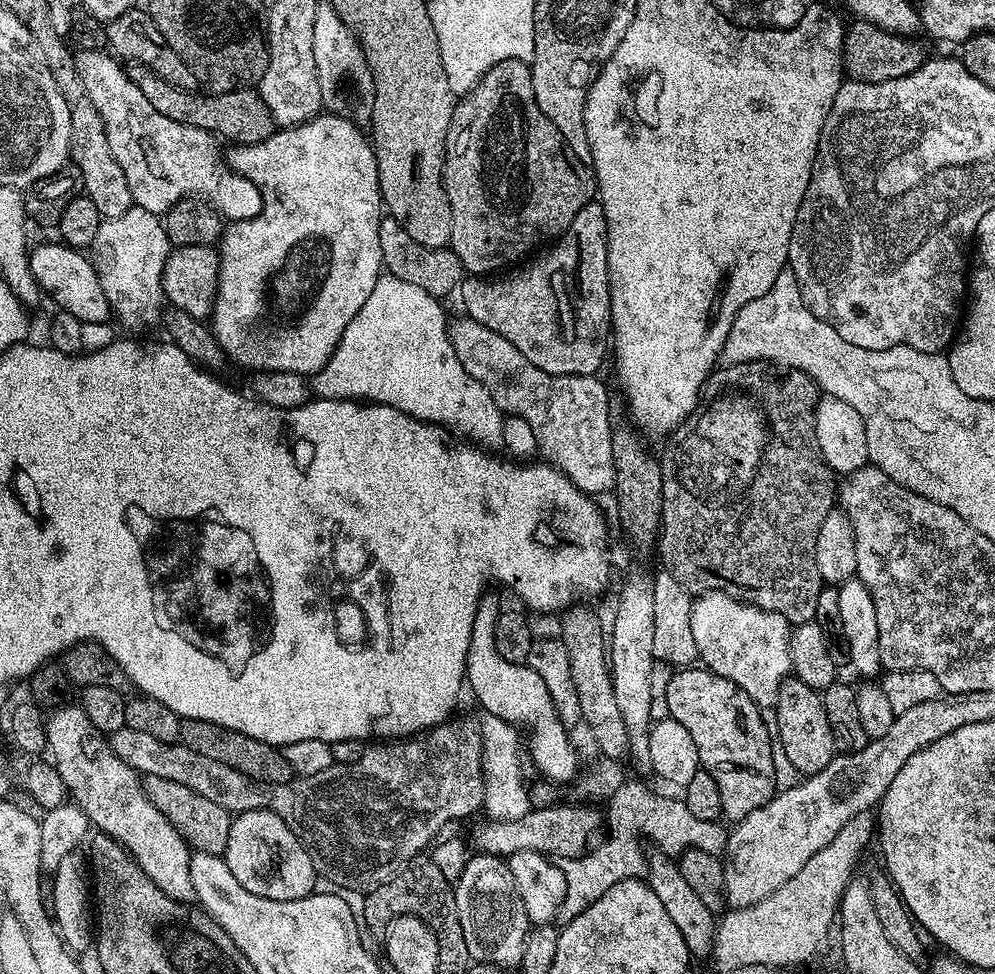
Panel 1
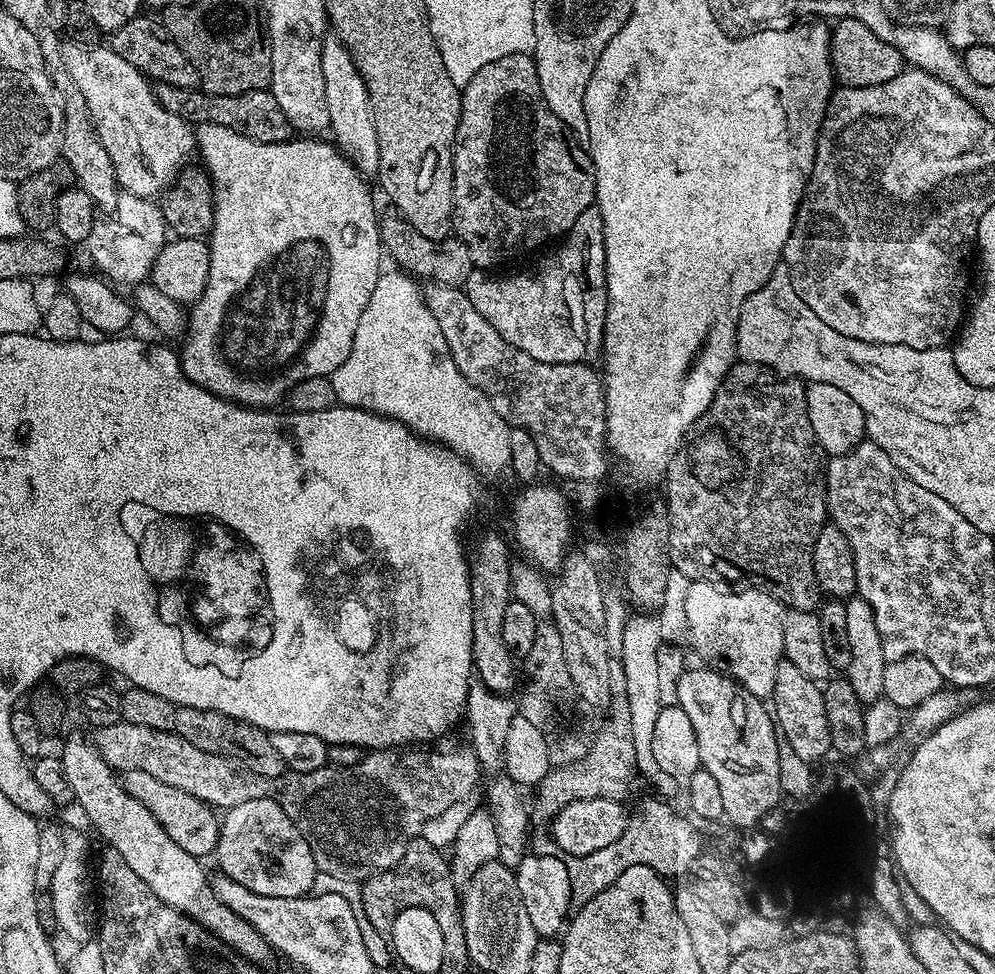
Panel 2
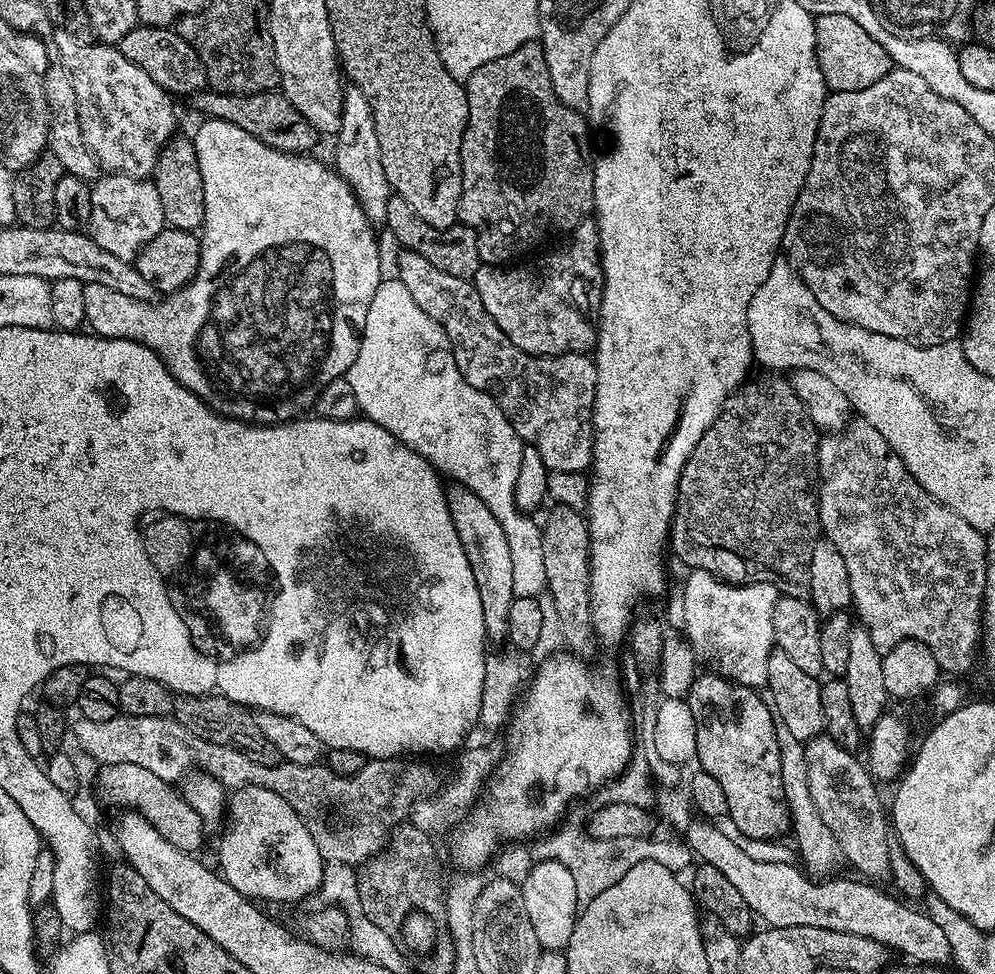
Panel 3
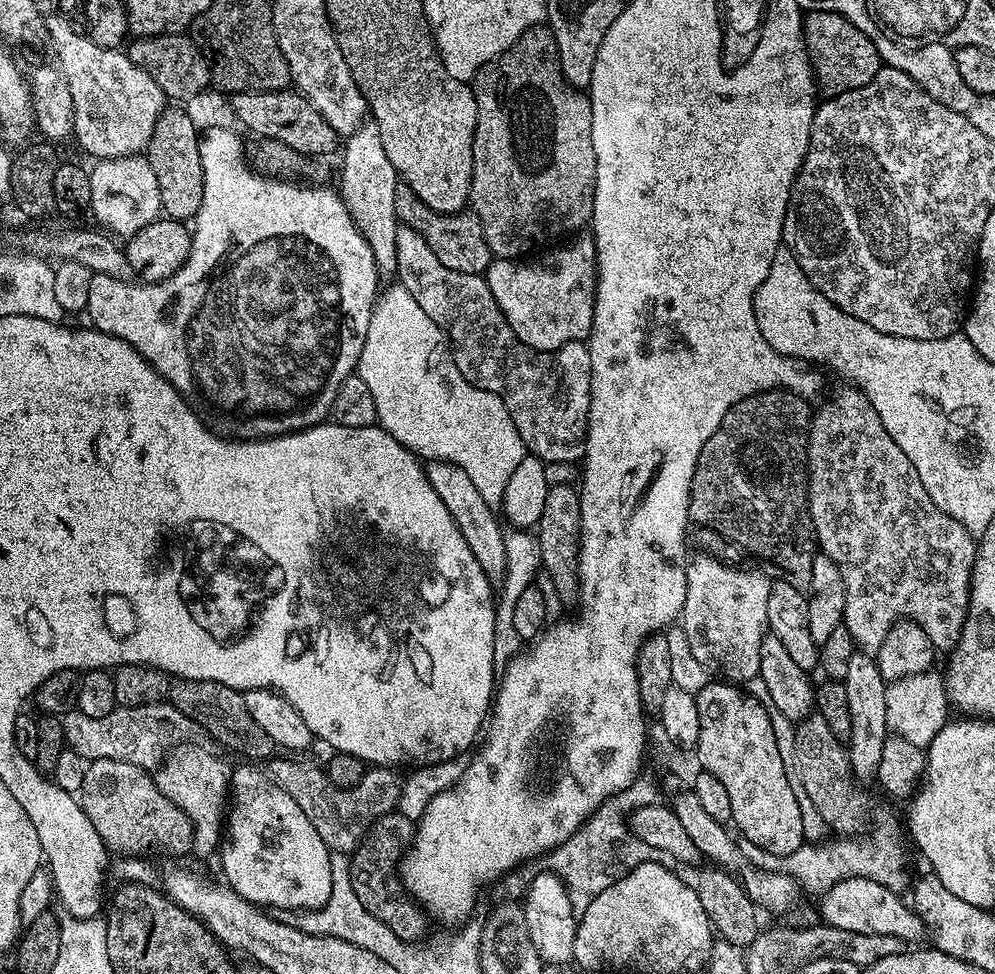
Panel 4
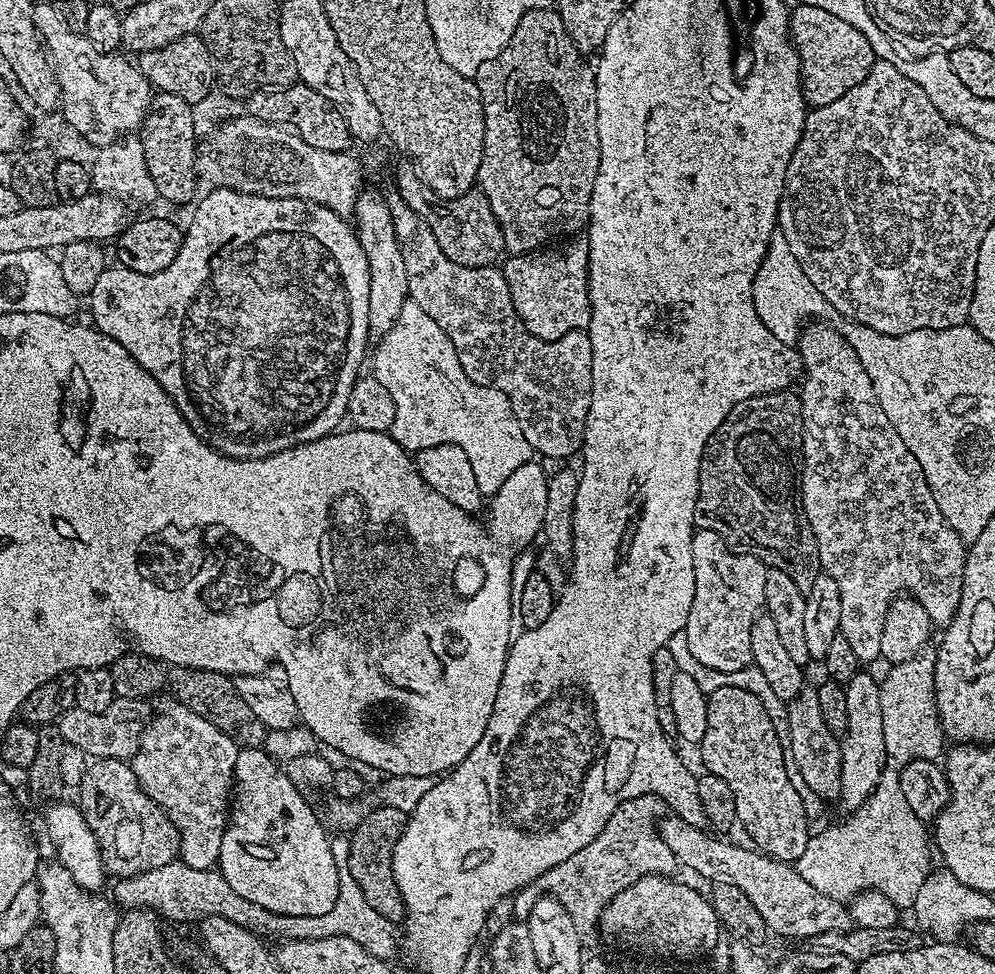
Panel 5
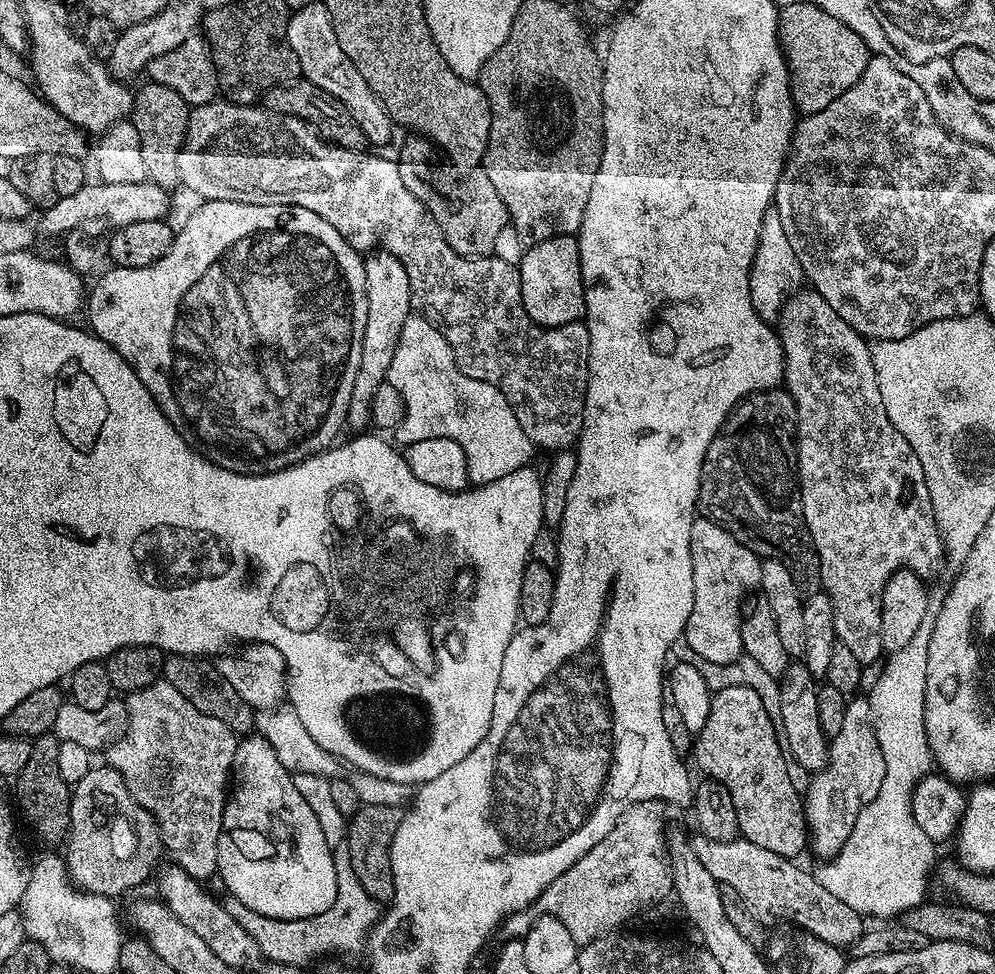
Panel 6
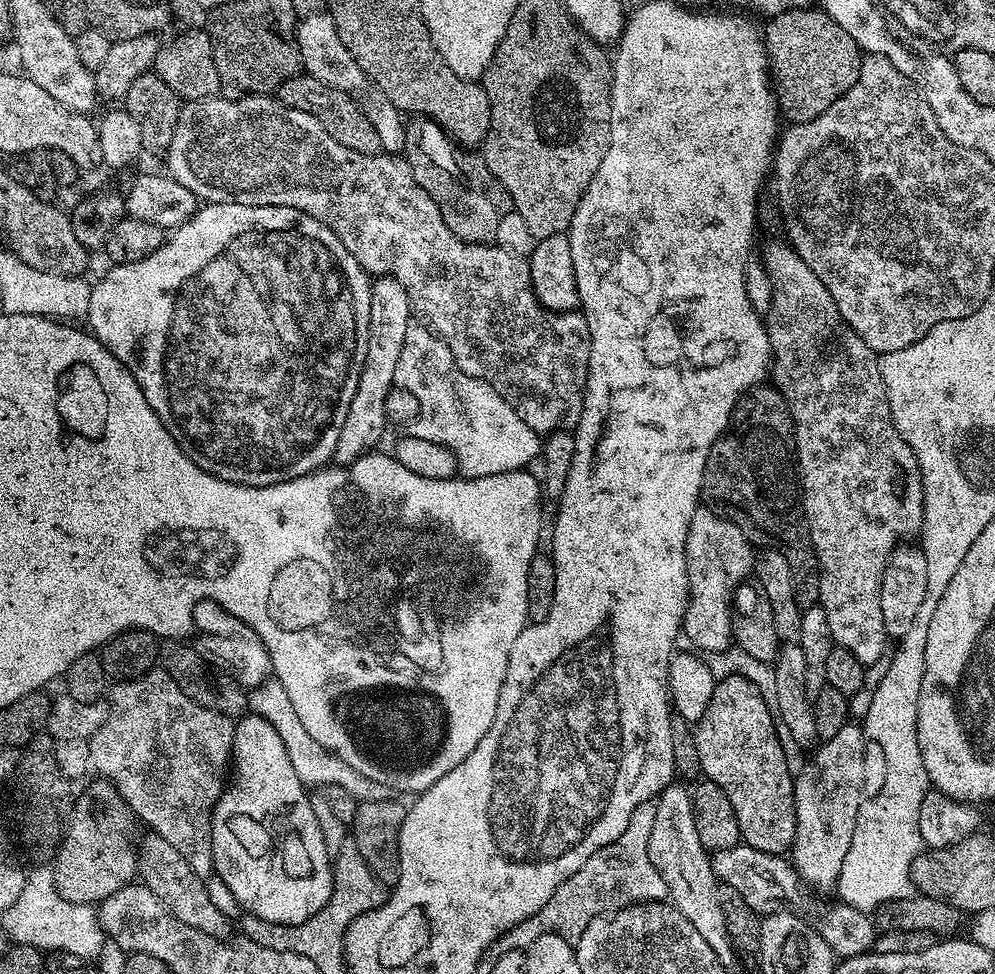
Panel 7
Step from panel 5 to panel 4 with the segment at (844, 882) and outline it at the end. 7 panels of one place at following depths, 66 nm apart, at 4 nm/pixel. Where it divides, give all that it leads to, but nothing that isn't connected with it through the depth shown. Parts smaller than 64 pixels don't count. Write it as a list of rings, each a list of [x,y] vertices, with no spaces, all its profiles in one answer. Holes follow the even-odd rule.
[[[888,820],[885,824],[880,824],[876,829],[873,827],[872,840],[865,838],[832,838],[827,842],[806,842],[794,854],[770,854],[762,850],[762,846],[754,846],[754,842],[741,839],[740,849],[746,859],[756,868],[761,868],[767,872],[781,872],[794,882],[799,884],[805,893],[817,892],[823,894],[829,892],[833,886],[850,878],[851,876],[861,876],[870,878],[874,882],[882,882],[890,890],[903,893],[904,887],[909,887],[908,882],[908,856],[904,853],[904,840],[902,828],[894,821]]]

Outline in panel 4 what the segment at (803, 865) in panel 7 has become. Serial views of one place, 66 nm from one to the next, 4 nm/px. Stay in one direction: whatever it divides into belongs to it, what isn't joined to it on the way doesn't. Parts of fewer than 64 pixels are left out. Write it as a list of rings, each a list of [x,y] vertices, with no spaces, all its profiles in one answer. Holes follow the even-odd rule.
[[[856,650],[850,658],[850,666],[842,683],[846,686],[846,699],[850,702],[850,738],[846,742],[848,761],[857,781],[865,782],[876,776],[890,735],[886,722],[886,690],[889,681],[882,678],[875,656],[867,656]]]

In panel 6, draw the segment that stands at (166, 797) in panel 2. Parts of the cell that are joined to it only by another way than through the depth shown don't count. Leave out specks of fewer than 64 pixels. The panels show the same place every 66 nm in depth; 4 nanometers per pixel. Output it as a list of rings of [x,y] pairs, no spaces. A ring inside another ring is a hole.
[[[94,766],[71,789],[72,801],[68,815],[68,835],[66,845],[66,863],[68,878],[82,892],[93,892],[99,896],[117,898],[123,892],[136,888],[148,880],[148,875],[157,871],[156,863],[162,856],[162,837],[156,819],[147,812],[130,794],[122,774],[110,766]]]

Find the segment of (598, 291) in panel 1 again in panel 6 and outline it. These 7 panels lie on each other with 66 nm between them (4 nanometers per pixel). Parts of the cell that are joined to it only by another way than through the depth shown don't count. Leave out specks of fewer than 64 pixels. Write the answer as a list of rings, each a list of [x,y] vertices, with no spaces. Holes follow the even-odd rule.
[[[555,236],[554,238],[537,240],[527,246],[529,248],[525,250],[524,257],[518,260],[522,304],[526,314],[541,328],[557,328],[583,321],[585,319],[584,283],[582,282],[582,266],[580,265],[579,239],[576,236]]]

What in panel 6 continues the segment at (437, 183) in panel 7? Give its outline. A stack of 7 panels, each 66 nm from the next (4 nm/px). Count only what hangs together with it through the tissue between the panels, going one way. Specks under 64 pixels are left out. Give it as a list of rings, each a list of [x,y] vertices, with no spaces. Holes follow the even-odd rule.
[[[417,139],[416,148],[412,144],[404,144],[400,148],[398,163],[402,182],[406,182],[406,190],[410,194],[420,197],[420,201],[428,206],[428,212],[439,225],[446,242],[460,256],[491,256],[497,251],[496,243],[500,234],[509,225],[508,211],[498,198],[498,190],[490,186],[490,182],[483,178],[477,179],[476,189],[473,192],[464,192],[460,200],[447,196],[444,192],[432,192],[432,152],[434,145],[431,140]]]

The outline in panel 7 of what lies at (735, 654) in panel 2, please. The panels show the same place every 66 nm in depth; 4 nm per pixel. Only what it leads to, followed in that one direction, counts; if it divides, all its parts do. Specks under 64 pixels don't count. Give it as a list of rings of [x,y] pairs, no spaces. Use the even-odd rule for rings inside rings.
[[[698,506],[694,518],[690,518],[690,530],[686,534],[686,574],[688,575],[688,605],[684,611],[683,635],[693,649],[704,654],[724,652],[733,643],[734,613],[732,599],[740,584],[754,572],[754,545],[742,534],[733,520],[726,519],[711,506]]]

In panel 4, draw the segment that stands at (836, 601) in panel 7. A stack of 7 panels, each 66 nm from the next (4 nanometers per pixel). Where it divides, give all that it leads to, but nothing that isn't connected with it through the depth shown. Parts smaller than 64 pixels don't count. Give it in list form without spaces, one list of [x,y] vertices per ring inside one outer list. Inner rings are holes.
[[[855,386],[840,388],[820,409],[815,409],[808,429],[808,516],[812,519],[812,529],[816,531],[816,543],[819,551],[828,556],[838,566],[838,574],[842,574],[842,582],[846,586],[846,610],[844,611],[843,625],[850,632],[855,647],[867,656],[875,656],[877,650],[886,642],[886,636],[899,620],[912,620],[918,626],[934,629],[934,644],[941,653],[951,653],[958,638],[962,634],[962,626],[968,617],[968,603],[972,589],[972,571],[976,561],[977,537],[973,536],[962,526],[962,522],[954,522],[936,505],[936,500],[930,498],[926,486],[918,478],[918,470],[914,470],[914,462],[898,450],[898,442],[886,434],[886,426],[882,426],[880,413],[870,406],[864,393]]]

